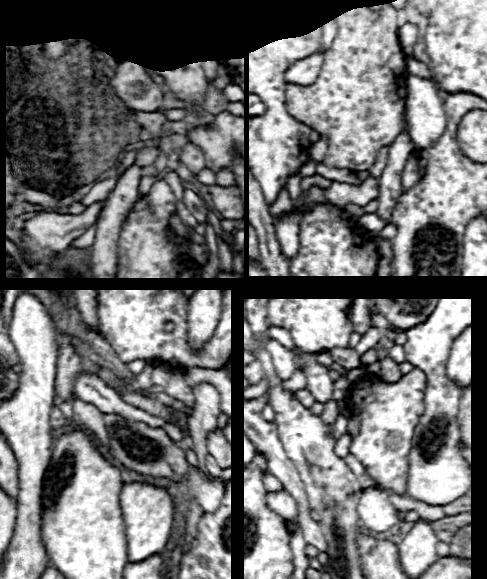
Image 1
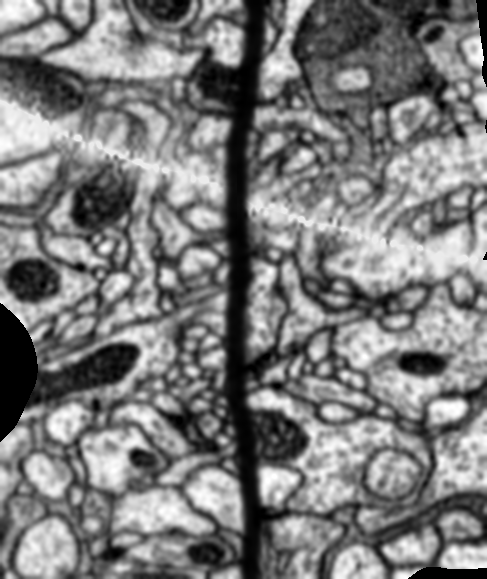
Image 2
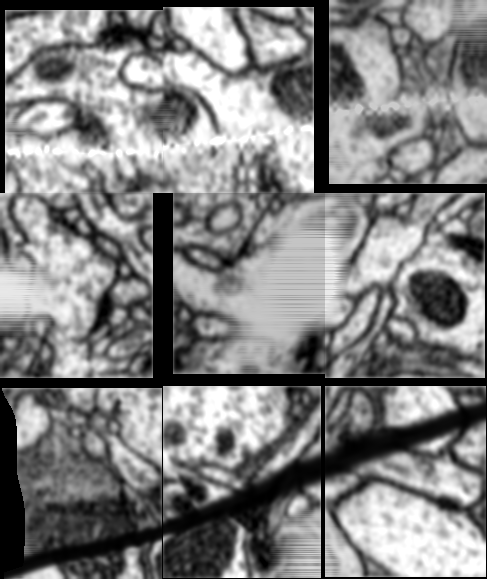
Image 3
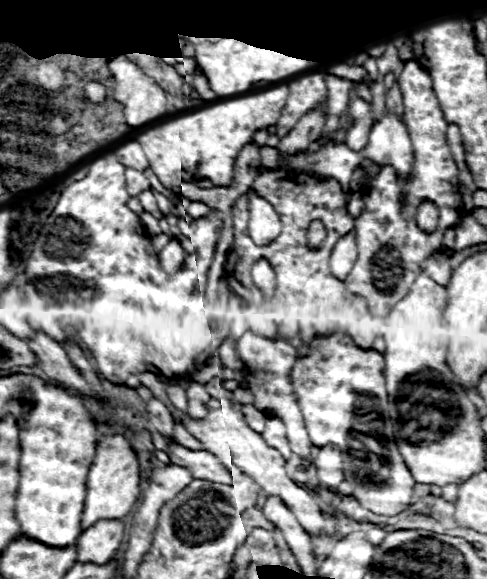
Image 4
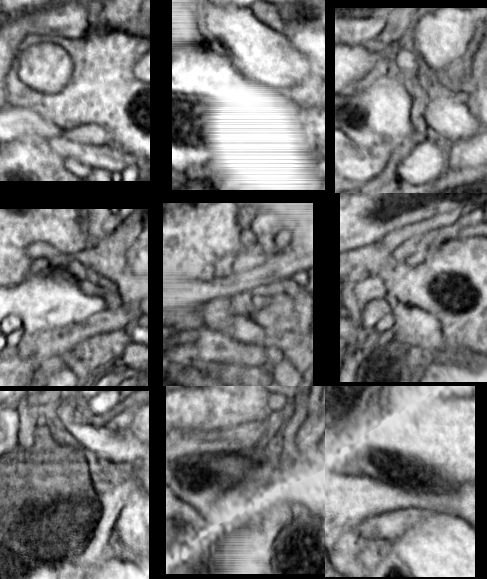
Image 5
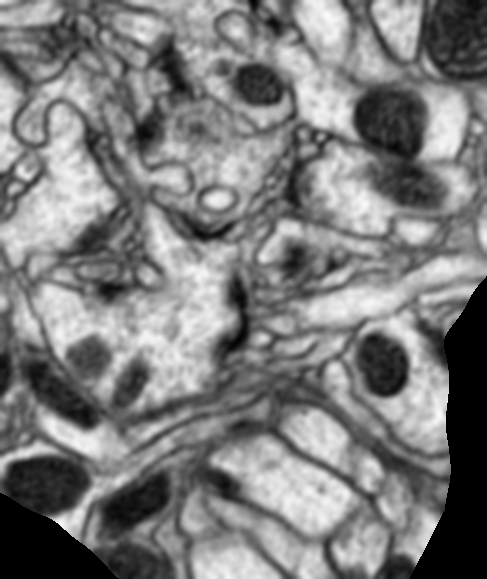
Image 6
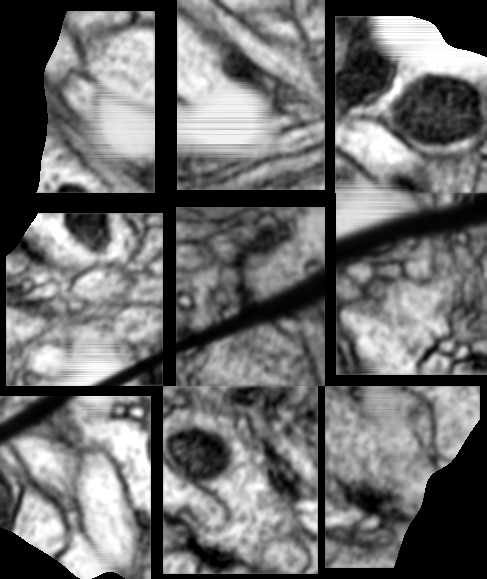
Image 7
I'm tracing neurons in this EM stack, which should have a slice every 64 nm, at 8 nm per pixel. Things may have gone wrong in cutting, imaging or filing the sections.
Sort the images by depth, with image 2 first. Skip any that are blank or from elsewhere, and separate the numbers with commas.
2, 5, 1, 7, 3, 6, 4

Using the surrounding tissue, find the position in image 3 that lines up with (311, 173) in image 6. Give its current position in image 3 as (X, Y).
(274, 168)

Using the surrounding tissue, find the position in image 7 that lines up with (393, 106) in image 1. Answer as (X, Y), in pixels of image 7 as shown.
(348, 483)

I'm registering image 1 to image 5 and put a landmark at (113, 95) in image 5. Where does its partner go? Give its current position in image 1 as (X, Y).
(451, 207)

